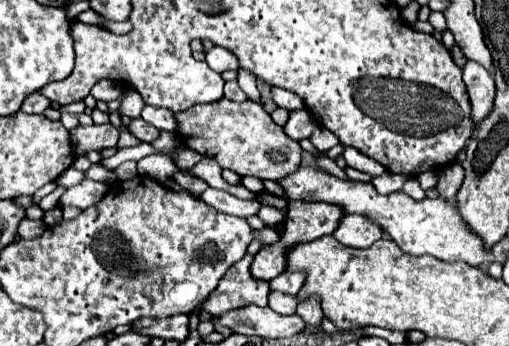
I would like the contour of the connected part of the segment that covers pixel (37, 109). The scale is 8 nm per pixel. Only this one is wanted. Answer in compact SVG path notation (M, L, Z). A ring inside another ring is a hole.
M37 91L37 93L31 93L31 95L23 101L21 111L25 111L25 113L43 113L49 105L51 105L51 101Z

